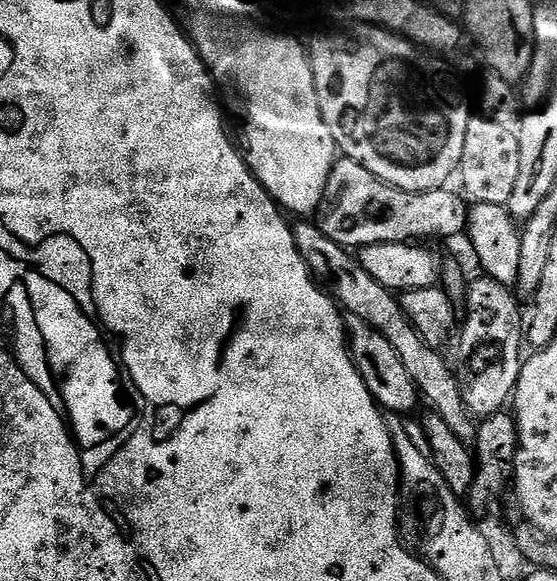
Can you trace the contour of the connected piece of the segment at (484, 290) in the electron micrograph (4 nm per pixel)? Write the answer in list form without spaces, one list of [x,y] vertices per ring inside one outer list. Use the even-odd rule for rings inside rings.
[[[481,278],[466,291],[466,320],[460,323],[462,344],[458,347],[462,364],[456,367],[460,397],[464,397],[468,413],[478,421],[507,410],[524,362],[524,315],[514,301],[515,292],[500,281]]]

